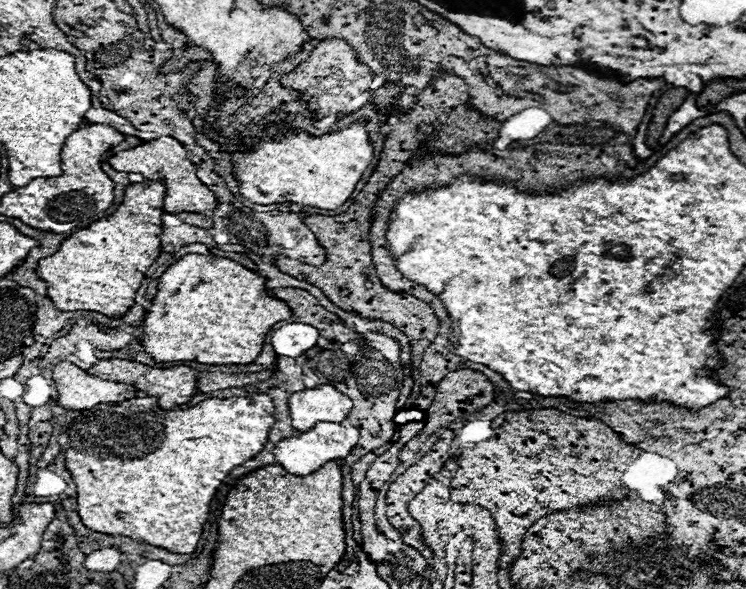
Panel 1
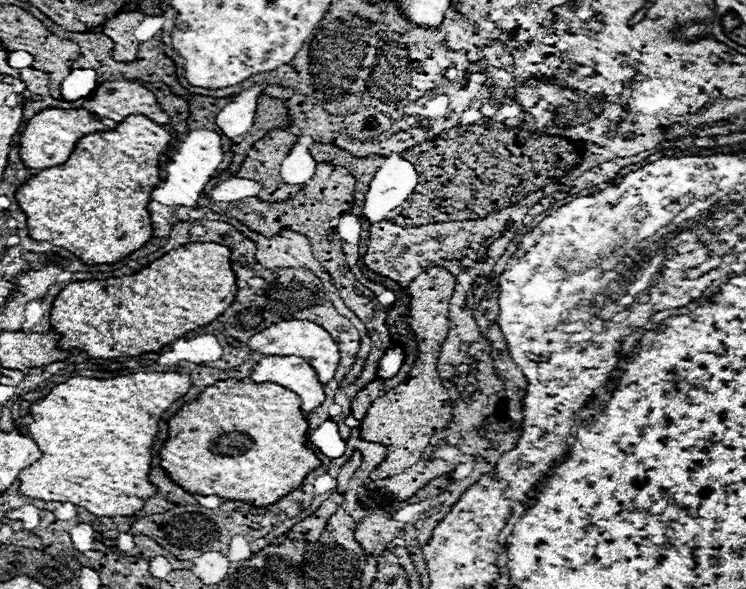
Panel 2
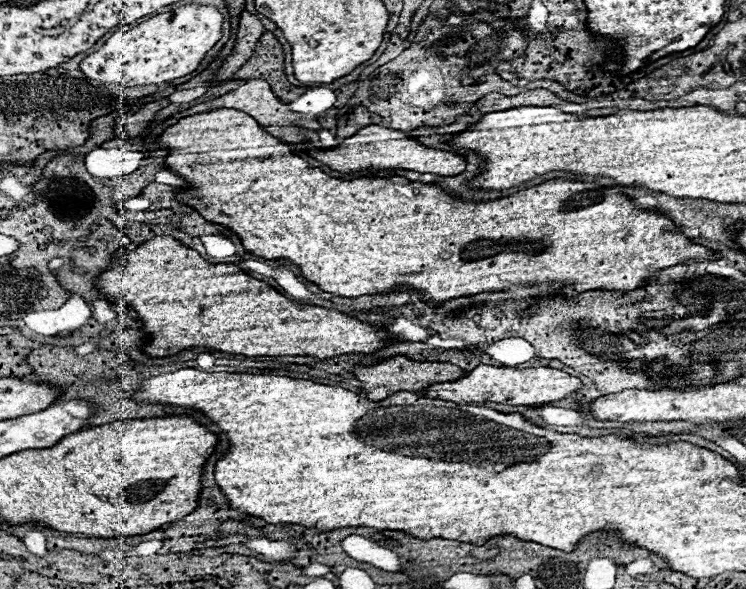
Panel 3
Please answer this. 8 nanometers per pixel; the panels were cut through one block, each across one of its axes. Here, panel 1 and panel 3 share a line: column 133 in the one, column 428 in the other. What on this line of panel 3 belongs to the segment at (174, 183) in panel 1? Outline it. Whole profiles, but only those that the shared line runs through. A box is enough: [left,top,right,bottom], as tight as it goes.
[322,124,466,176]

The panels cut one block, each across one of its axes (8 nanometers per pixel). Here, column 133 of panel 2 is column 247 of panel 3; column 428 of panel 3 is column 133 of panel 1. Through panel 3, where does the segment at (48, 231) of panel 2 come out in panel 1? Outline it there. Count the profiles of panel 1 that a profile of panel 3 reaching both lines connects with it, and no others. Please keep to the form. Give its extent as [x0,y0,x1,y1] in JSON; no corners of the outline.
[38,184,164,318]

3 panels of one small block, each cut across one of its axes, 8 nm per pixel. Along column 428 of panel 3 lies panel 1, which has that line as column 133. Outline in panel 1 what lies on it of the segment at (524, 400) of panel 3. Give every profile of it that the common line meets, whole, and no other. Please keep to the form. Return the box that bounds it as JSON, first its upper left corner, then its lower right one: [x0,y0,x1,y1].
[52,360,138,410]

